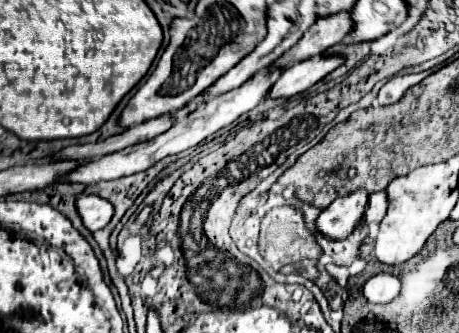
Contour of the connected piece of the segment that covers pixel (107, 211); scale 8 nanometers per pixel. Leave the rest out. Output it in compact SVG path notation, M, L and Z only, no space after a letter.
M82 195L78 201L78 211L82 215L84 225L94 233L96 229L102 229L110 223L112 215L114 215L114 205L98 195Z

